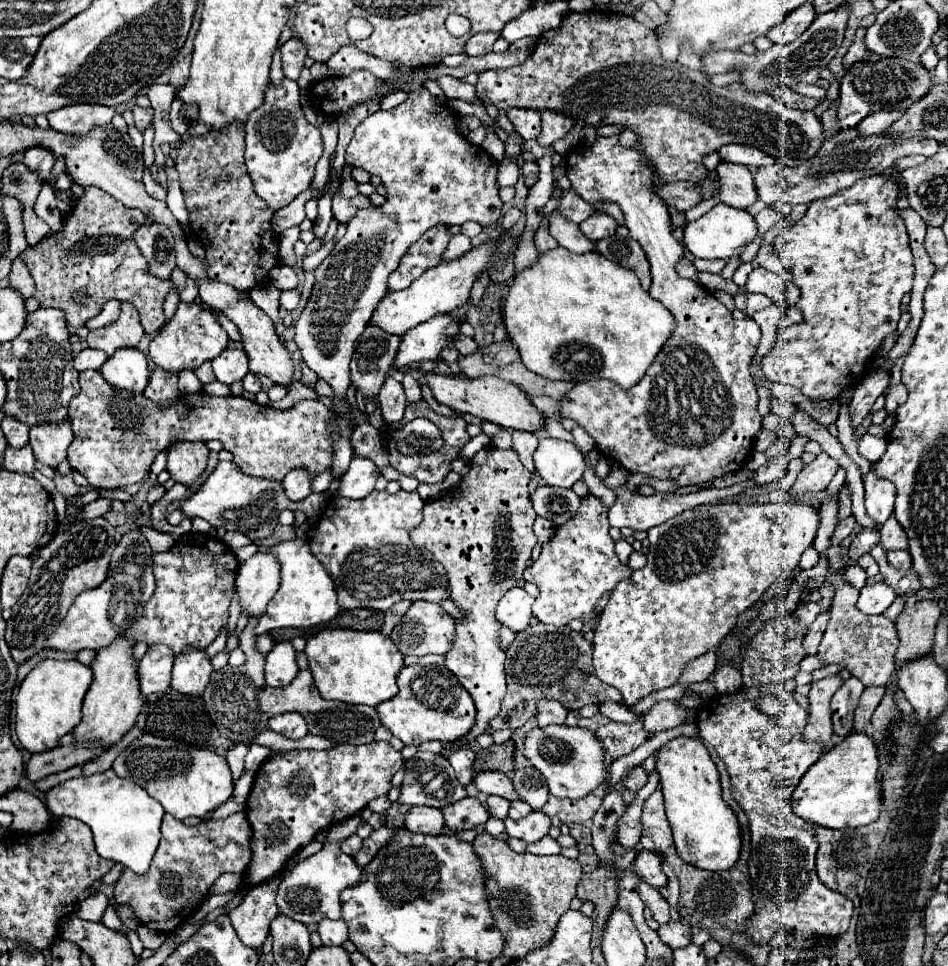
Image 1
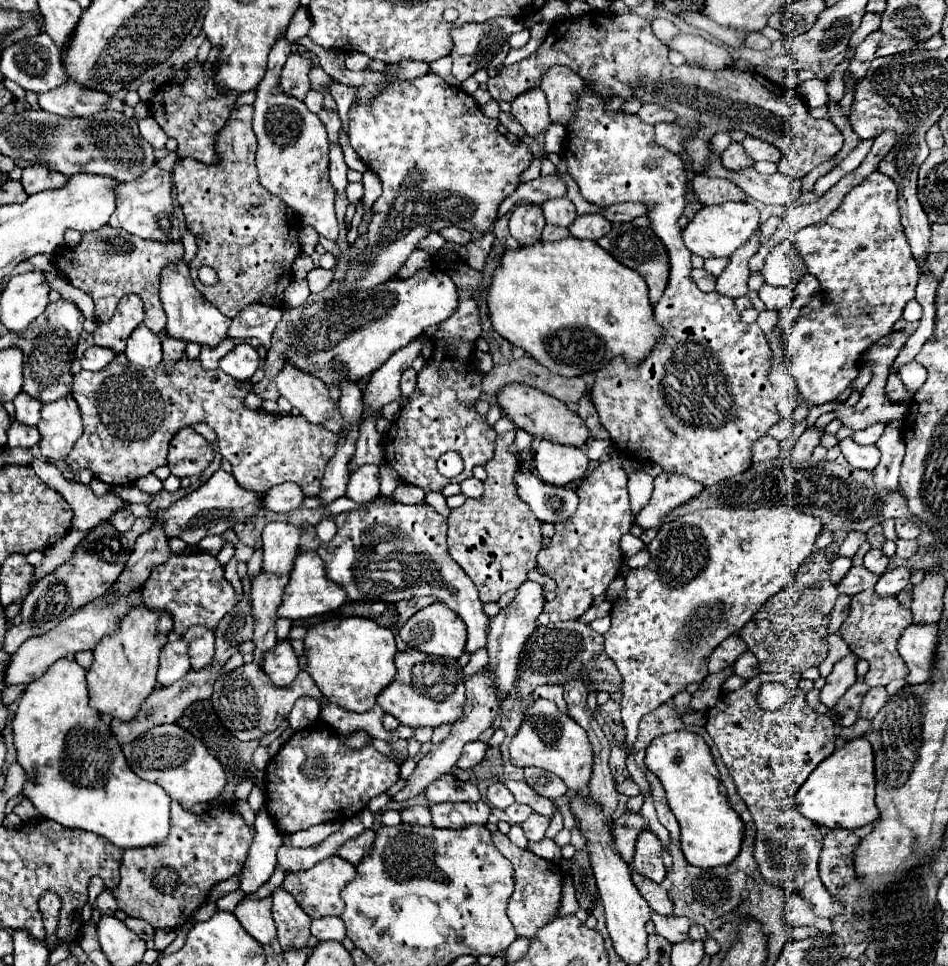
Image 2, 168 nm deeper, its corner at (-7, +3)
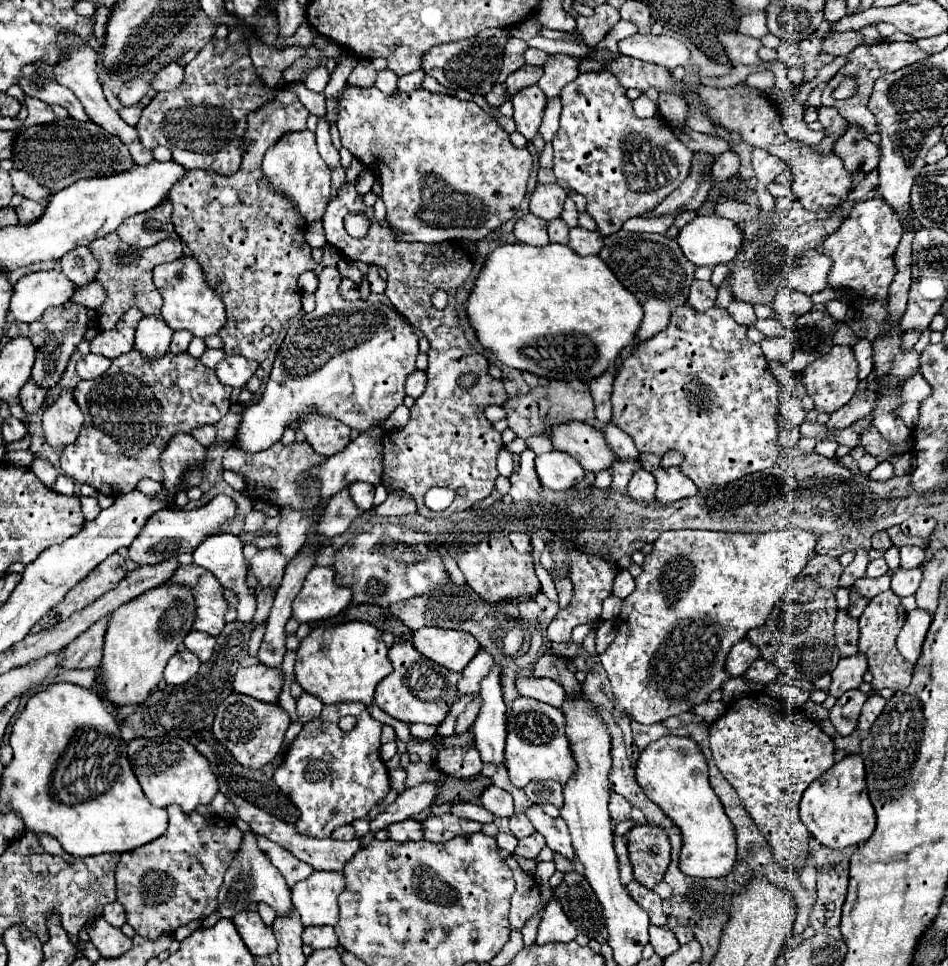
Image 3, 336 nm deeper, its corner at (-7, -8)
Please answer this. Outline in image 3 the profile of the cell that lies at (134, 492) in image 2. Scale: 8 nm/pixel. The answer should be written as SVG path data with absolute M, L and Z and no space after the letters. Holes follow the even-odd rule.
M176 434L160 456L160 466L164 468L164 486L172 490L188 466L196 462L204 462L208 456L208 448L200 446L190 434Z

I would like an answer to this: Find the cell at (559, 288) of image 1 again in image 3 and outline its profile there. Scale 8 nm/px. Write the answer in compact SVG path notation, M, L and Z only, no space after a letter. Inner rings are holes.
M516 242L490 252L466 300L466 314L482 348L490 350L502 364L548 380L590 382L606 372L624 348L632 346L644 312L598 256L582 258L566 244L536 248Z

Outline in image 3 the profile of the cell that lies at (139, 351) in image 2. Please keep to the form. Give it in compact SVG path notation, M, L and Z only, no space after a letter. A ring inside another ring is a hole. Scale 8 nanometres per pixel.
M144 316L136 328L134 348L148 358L162 356L164 352L168 352L170 340L172 340L172 328L164 324L162 316Z

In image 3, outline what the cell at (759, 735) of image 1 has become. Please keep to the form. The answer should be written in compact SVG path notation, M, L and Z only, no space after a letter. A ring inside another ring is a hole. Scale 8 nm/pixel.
M756 692L756 694L746 694L746 696L738 698L736 702L732 702L728 706L726 714L720 716L716 722L712 722L710 748L712 748L712 756L714 756L718 770L730 782L730 786L734 786L744 808L756 822L758 830L770 842L770 846L774 850L774 858L782 866L800 866L810 856L810 852L808 852L810 850L808 848L810 832L802 824L800 814L798 814L800 798L802 798L804 790L820 774L824 774L828 768L832 768L832 764L834 764L832 738L828 734L824 734L824 730L818 724L814 724L812 720L796 716L794 708L786 706L786 702L782 698L772 698L764 692Z

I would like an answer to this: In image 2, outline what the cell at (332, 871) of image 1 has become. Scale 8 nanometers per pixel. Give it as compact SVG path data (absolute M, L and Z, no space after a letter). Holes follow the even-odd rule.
M338 855L326 857L324 861L316 863L312 869L308 871L296 871L286 875L284 879L284 889L288 889L288 893L292 893L292 897L296 899L296 903L312 917L326 917L326 915L342 915L344 911L344 901L340 899L340 891L356 877L356 867L350 865L350 861L344 861Z

